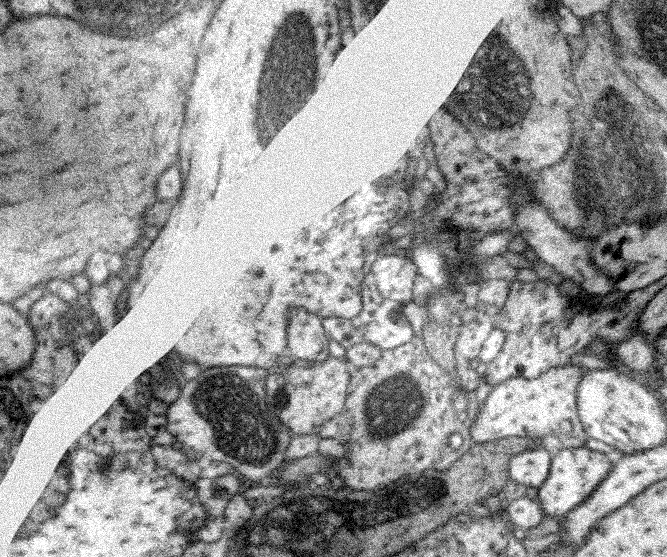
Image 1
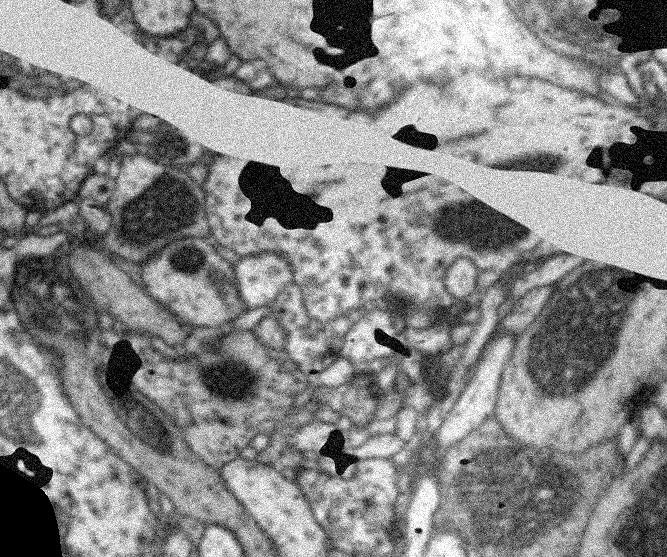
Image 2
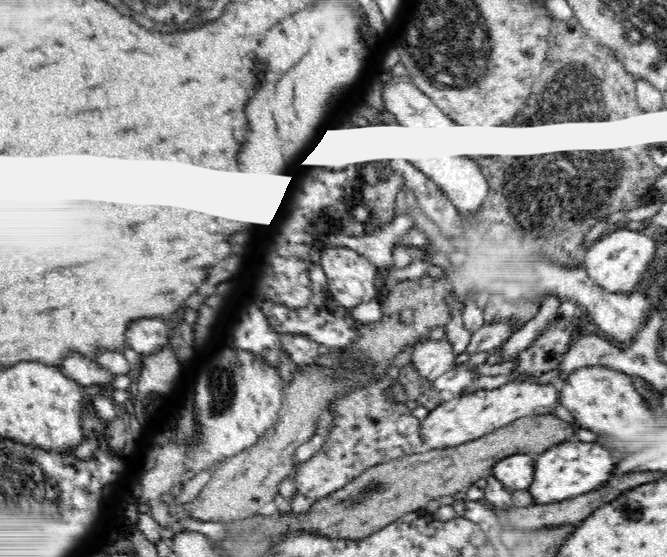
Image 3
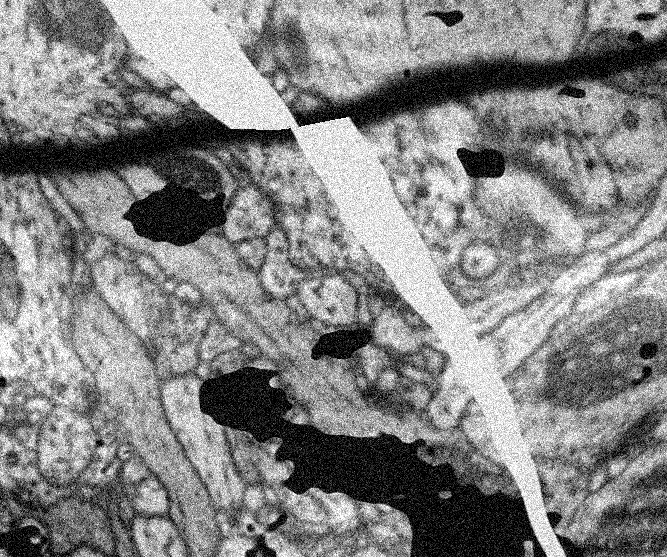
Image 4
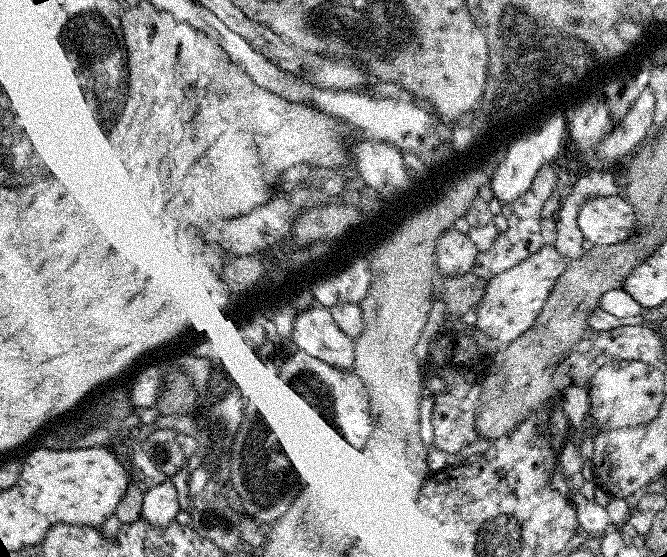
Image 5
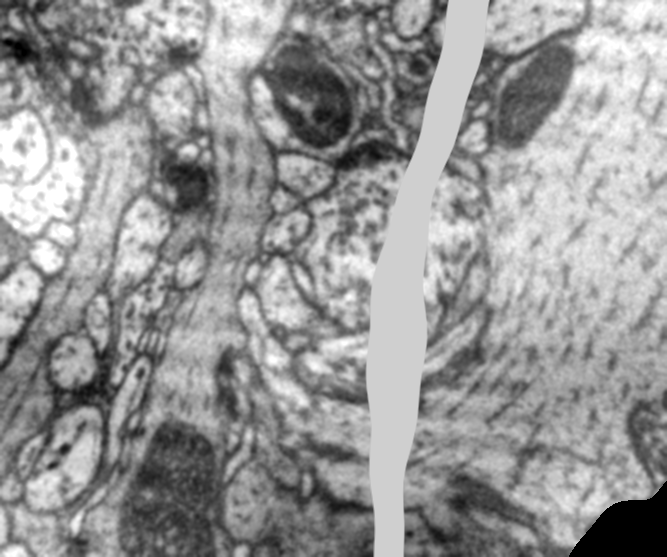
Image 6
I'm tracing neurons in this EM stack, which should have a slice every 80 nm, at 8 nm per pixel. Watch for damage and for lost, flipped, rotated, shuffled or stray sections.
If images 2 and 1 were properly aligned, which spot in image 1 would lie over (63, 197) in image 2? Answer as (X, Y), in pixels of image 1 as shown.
(191, 500)

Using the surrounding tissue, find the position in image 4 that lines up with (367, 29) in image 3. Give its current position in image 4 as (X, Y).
(617, 234)

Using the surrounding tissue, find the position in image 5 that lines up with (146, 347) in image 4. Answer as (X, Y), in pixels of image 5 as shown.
(484, 367)

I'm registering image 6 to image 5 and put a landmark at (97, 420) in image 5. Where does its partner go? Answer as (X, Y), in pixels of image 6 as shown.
(525, 94)

